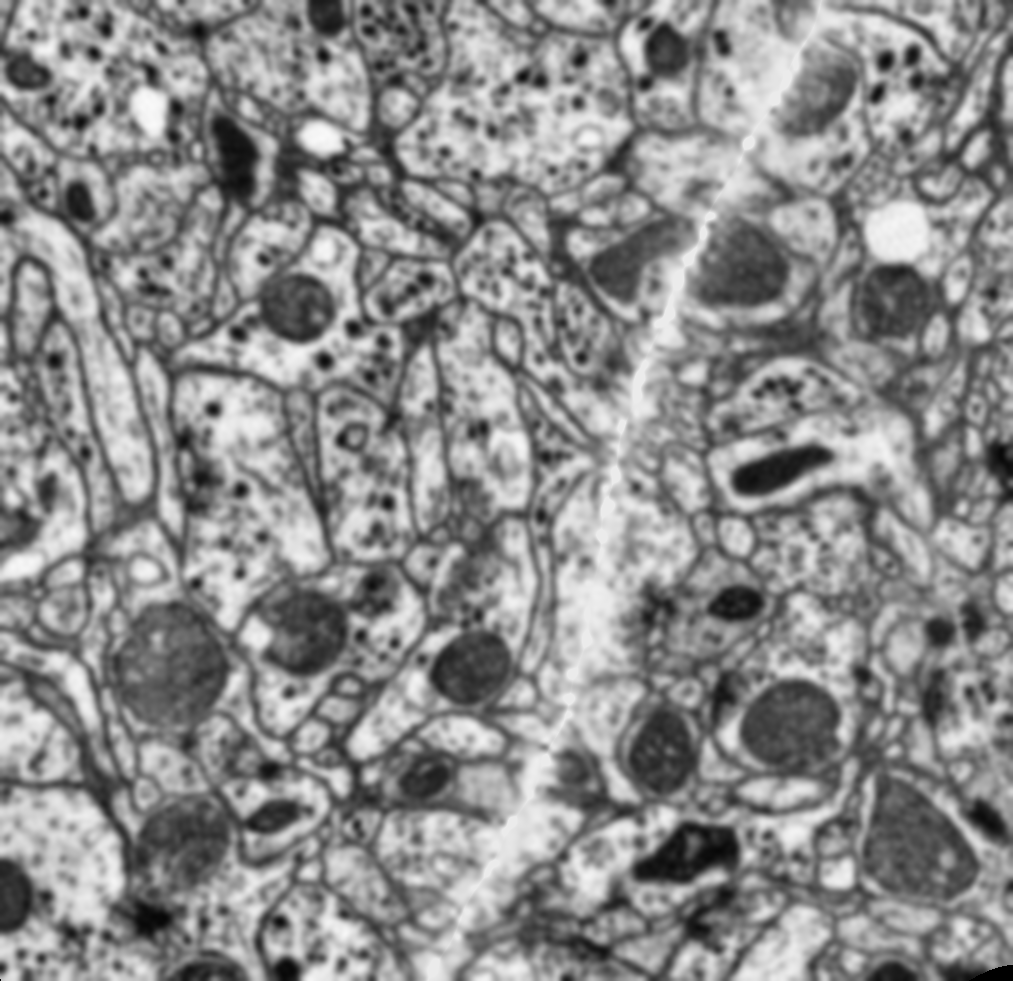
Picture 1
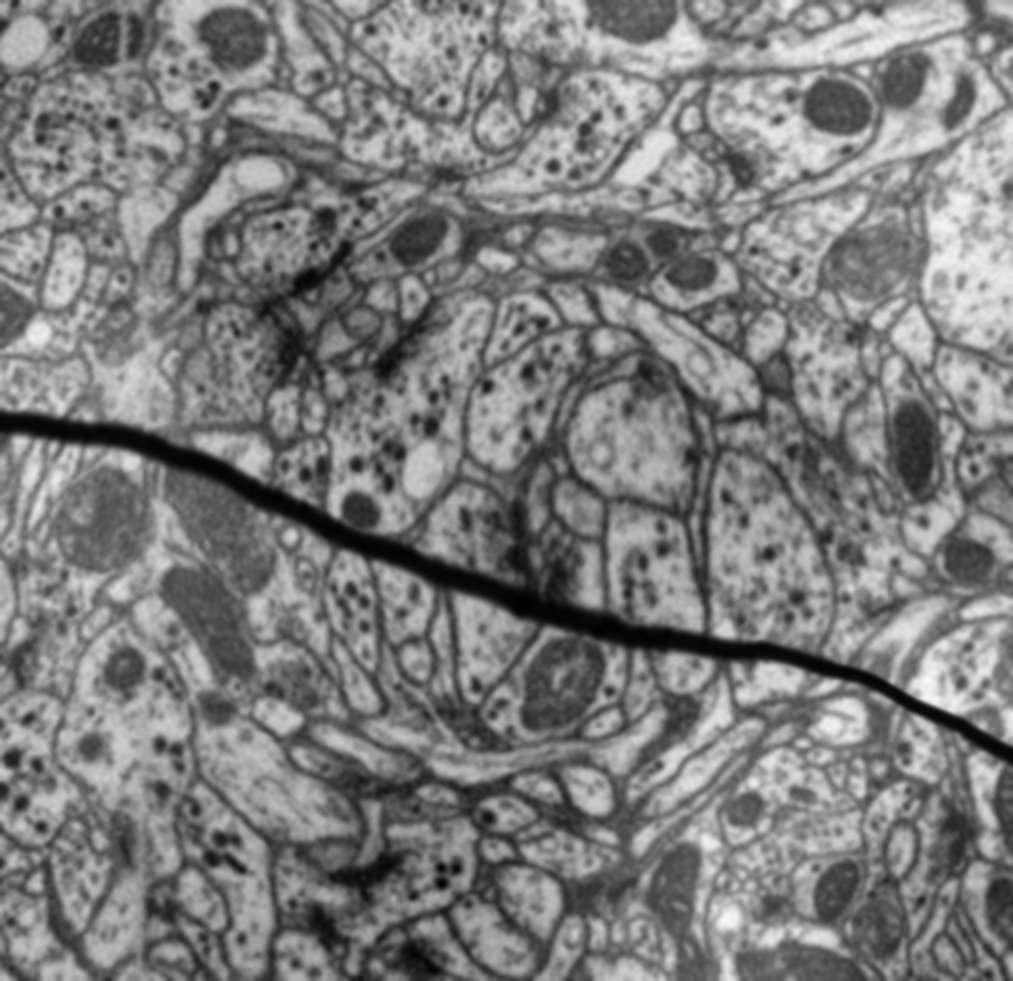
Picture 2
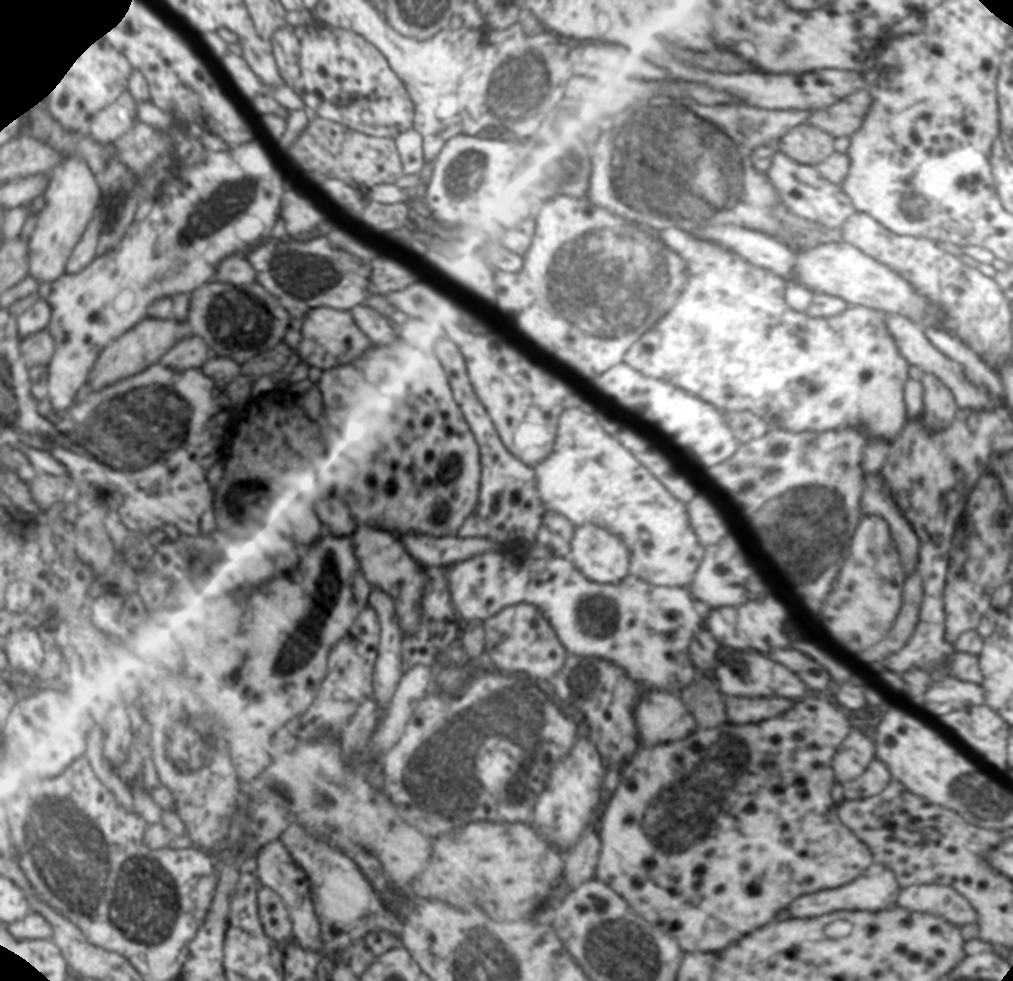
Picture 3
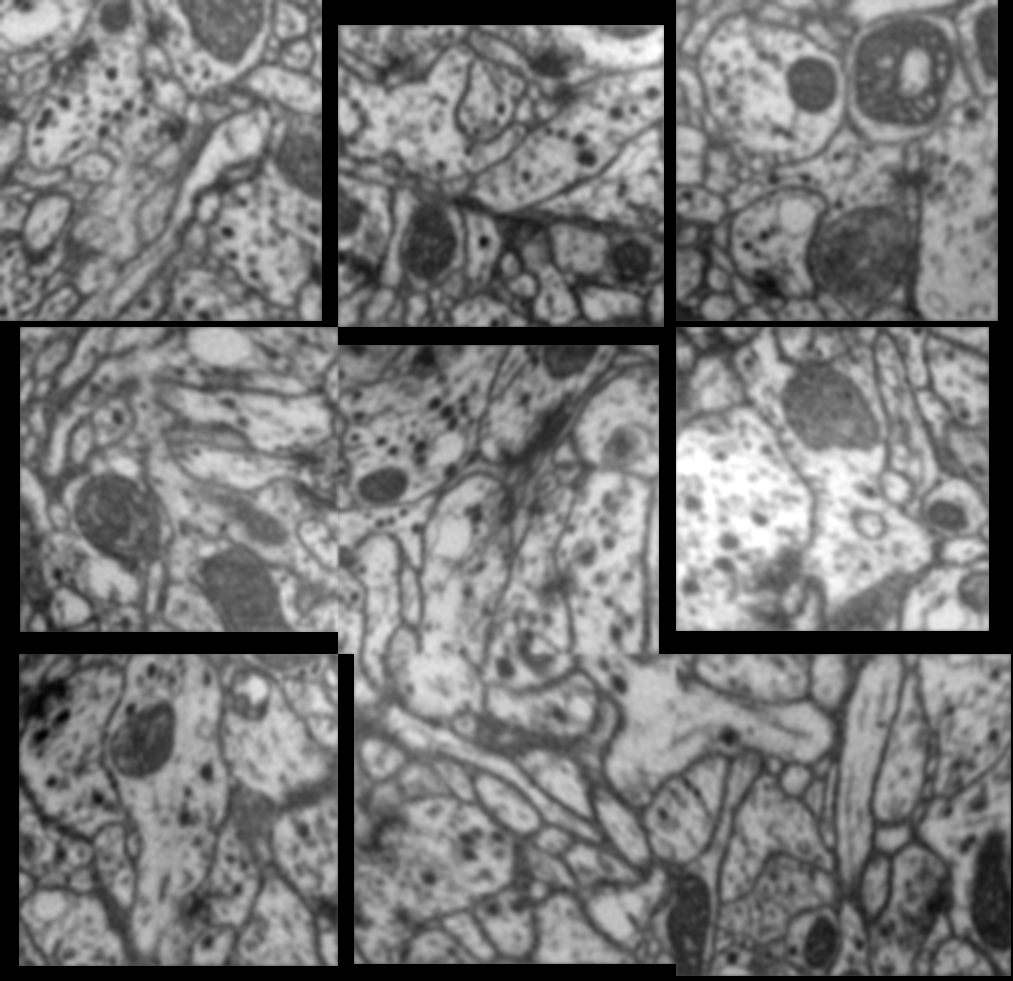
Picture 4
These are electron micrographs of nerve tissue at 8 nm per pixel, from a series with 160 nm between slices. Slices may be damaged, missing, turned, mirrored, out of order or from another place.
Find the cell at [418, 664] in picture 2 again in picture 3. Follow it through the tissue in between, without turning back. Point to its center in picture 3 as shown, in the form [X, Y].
[602, 553]

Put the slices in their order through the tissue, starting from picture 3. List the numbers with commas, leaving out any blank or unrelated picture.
3, 1, 4, 2

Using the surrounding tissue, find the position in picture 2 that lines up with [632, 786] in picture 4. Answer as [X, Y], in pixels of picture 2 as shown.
[628, 780]

